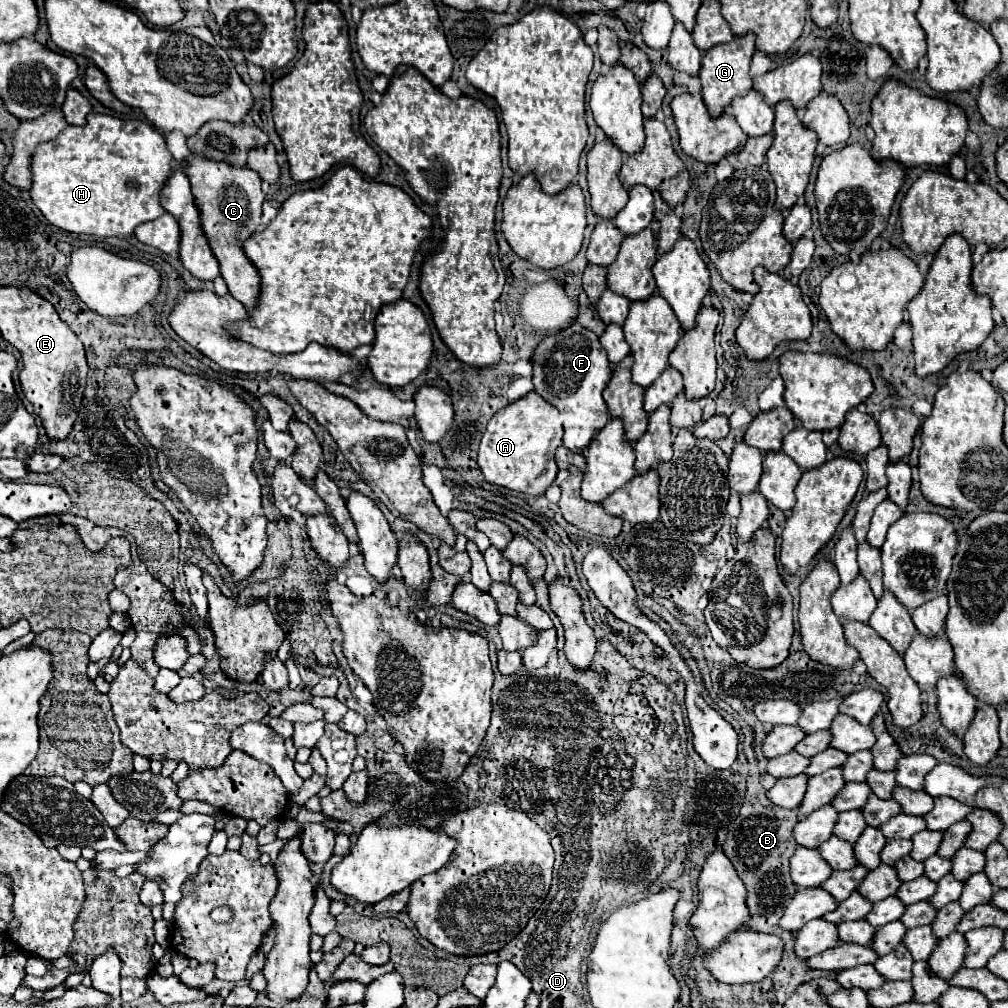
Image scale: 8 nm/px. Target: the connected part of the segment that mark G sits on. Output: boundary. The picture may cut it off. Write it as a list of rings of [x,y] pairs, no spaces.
[[[749,33],[745,37],[733,37],[731,43],[713,47],[711,51],[707,51],[707,55],[703,55],[703,67],[699,79],[703,85],[703,101],[707,105],[711,119],[717,119],[735,97],[743,97],[751,91],[753,83],[749,75],[749,65],[753,53],[755,53],[755,35]]]

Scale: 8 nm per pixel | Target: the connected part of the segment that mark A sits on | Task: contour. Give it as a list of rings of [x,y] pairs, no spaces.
[[[531,391],[491,419],[481,439],[477,465],[485,481],[491,485],[527,495],[543,495],[557,477],[555,451],[561,445],[561,435],[563,427],[559,421],[559,411],[549,407],[549,403],[543,403],[543,399]]]

